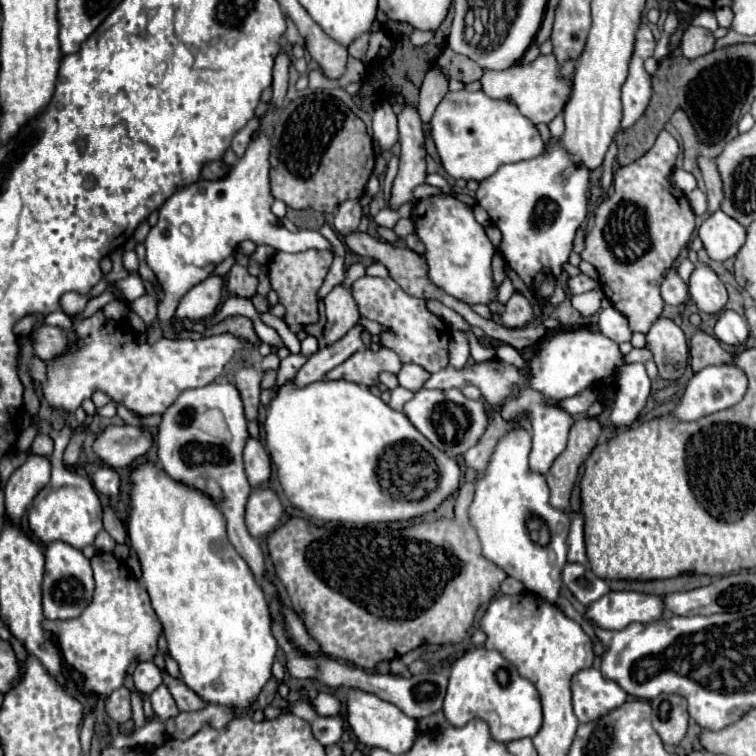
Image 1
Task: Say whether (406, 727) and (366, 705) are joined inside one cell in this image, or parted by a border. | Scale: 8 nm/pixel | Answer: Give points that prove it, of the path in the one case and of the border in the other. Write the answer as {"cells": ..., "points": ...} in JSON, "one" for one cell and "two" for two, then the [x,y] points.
{"cells":"one","points":[[403,732],[373,720]]}

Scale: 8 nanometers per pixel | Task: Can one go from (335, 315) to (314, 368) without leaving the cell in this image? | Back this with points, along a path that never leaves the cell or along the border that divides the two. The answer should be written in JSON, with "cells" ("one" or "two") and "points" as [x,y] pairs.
{"cells":"two","points":[[319,347],[324,348],[324,346],[337,342],[348,333],[348,330],[351,330],[359,323]]}

